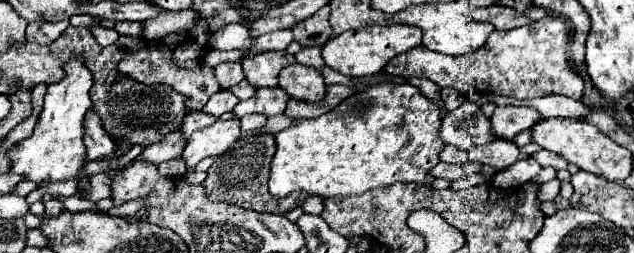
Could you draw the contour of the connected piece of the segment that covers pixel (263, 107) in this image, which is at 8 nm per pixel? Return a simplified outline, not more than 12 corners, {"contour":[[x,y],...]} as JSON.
{"contour":[[261,87],[239,101],[237,119],[249,113],[283,113],[289,101],[281,87]]}

